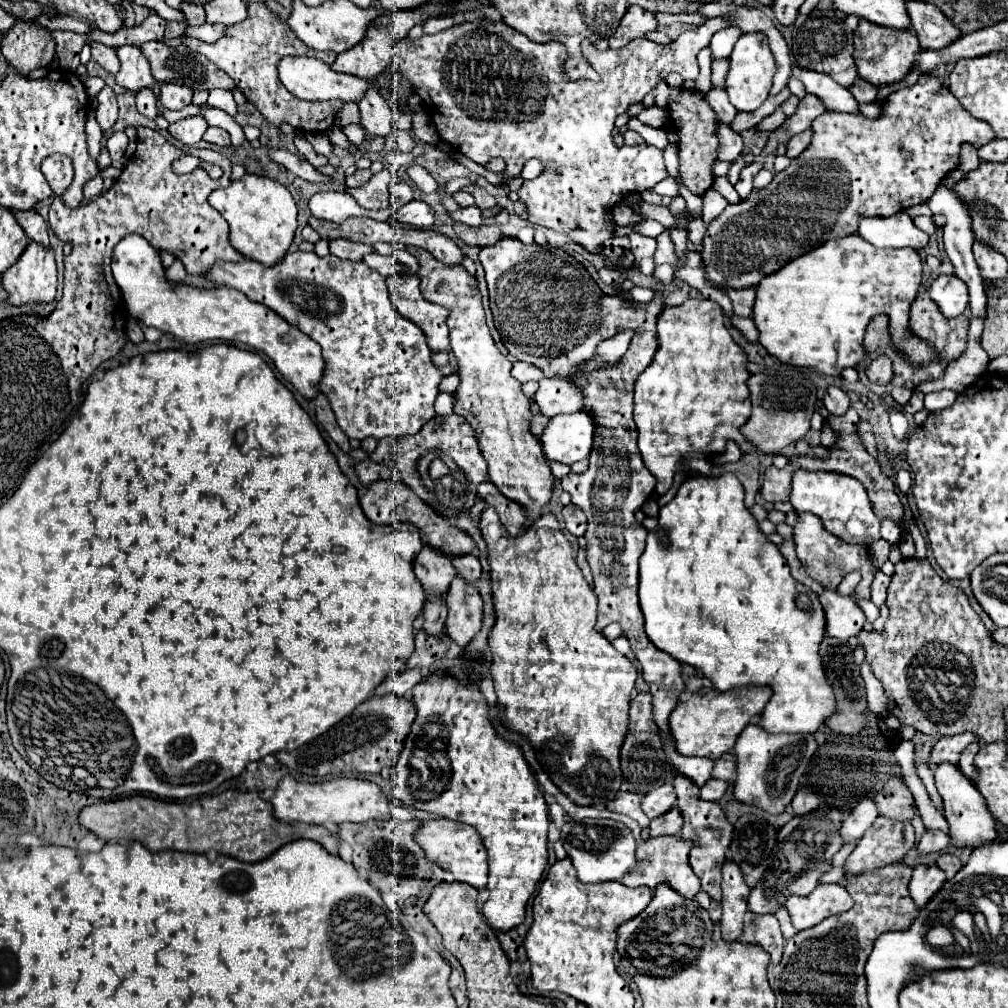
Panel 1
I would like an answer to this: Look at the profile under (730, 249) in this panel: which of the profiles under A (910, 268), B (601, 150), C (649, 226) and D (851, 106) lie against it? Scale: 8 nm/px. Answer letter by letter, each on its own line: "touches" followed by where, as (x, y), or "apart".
A: touches (804, 254)
B: apart
C: apart
D: touches (842, 112)

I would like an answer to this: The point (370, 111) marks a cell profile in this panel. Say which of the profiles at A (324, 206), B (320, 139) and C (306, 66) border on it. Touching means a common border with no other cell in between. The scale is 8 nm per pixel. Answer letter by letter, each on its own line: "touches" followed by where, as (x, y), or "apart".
A: apart
B: apart
C: touches (364, 93)

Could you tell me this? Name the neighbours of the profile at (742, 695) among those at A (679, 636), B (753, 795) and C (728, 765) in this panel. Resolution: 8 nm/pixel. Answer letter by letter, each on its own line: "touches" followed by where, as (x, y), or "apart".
A: touches (749, 685)
B: touches (739, 734)
C: touches (722, 754)

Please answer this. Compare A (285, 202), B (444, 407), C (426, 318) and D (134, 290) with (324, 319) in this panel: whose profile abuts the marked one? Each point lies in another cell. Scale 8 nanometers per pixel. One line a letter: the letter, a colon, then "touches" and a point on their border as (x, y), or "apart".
A: touches (263, 264)
B: touches (433, 405)
C: touches (406, 317)
D: touches (286, 322)

